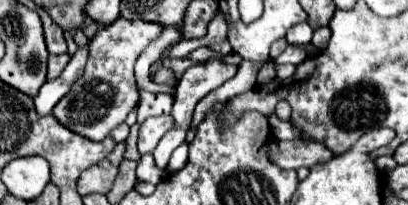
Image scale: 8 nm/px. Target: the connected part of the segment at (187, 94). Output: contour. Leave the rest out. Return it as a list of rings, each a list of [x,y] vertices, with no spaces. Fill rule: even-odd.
[[[221,61],[199,63],[199,65],[189,67],[189,69],[183,73],[183,77],[179,79],[179,83],[177,83],[177,87],[175,87],[175,101],[173,101],[173,109],[171,109],[171,115],[173,115],[175,125],[173,125],[171,131],[165,133],[165,137],[159,141],[157,149],[153,151],[153,155],[155,155],[155,165],[157,165],[159,169],[165,169],[165,167],[167,167],[171,153],[173,153],[173,151],[175,151],[175,149],[185,141],[185,135],[187,135],[189,123],[191,123],[191,119],[193,119],[193,109],[195,109],[195,105],[197,105],[197,103],[199,103],[207,93],[211,93],[213,89],[221,87],[225,81],[229,81],[231,77],[235,77],[236,73],[237,67],[223,65]]]

